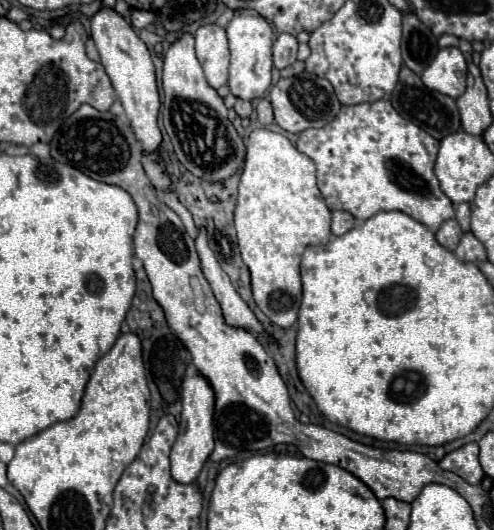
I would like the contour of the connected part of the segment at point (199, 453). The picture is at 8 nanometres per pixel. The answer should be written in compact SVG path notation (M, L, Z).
M192 376L192 378L184 378L182 382L182 418L180 418L180 432L178 438L172 446L170 452L170 472L172 478L180 484L192 484L202 466L206 464L208 456L214 450L214 436L212 436L212 412L214 412L214 392L210 388L210 384L206 382L206 378L202 376Z

